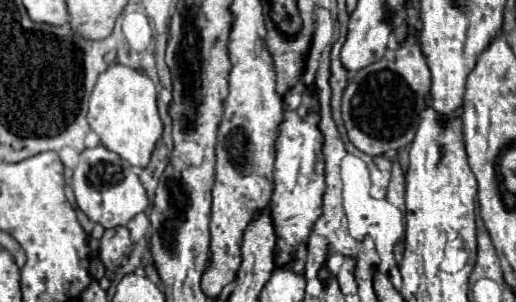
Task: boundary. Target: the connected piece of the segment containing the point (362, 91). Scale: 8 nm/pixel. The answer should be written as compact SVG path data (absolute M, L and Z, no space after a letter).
M416 29L398 51L388 51L384 61L376 61L360 73L348 77L342 97L342 119L350 143L366 155L384 155L390 149L406 147L418 129L420 113L426 109L426 95L430 91L430 69L420 51Z

